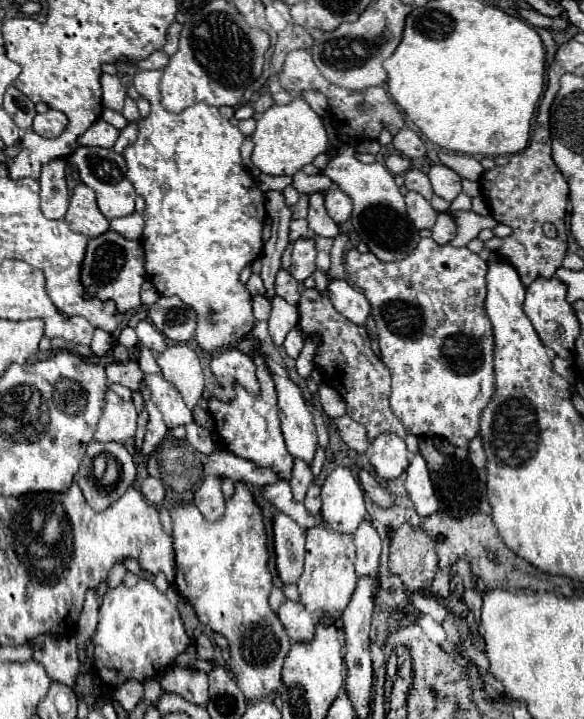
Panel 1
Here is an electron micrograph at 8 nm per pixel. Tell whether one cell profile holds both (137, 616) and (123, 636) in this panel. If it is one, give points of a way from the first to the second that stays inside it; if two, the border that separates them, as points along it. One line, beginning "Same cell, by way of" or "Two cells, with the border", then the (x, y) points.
Same cell, by way of (129, 625)

